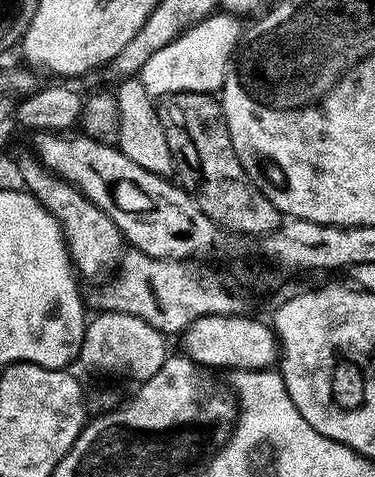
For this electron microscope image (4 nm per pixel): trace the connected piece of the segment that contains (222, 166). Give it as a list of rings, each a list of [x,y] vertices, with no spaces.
[[[170,93],[159,101],[158,107],[178,176],[180,172],[179,183],[191,194],[194,202],[198,202],[202,214],[244,238],[263,238],[277,232],[282,213],[274,206],[271,195],[263,196],[248,177],[245,161],[232,148],[230,130],[224,121],[224,109],[219,99],[206,93]]]

